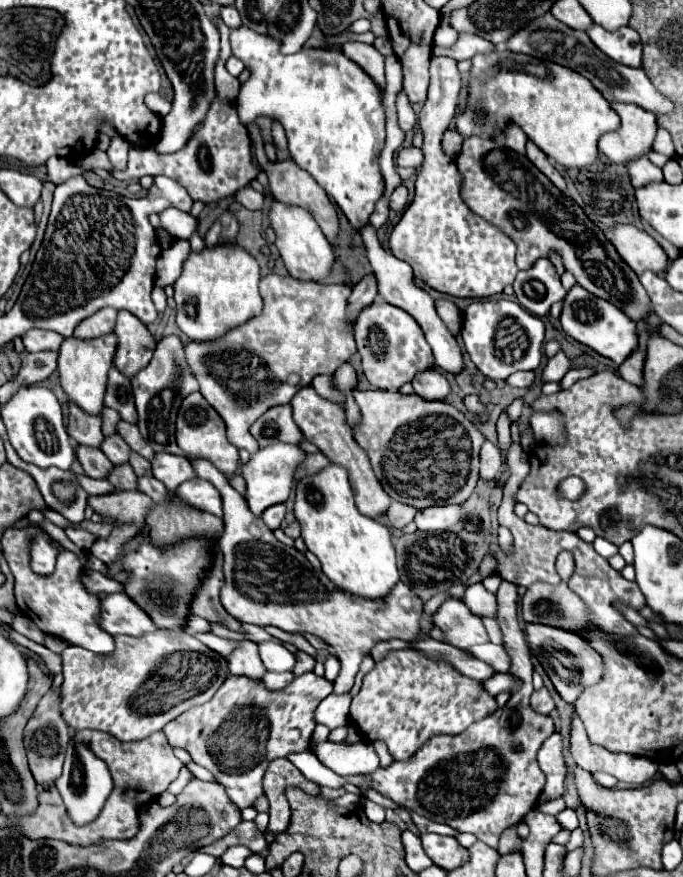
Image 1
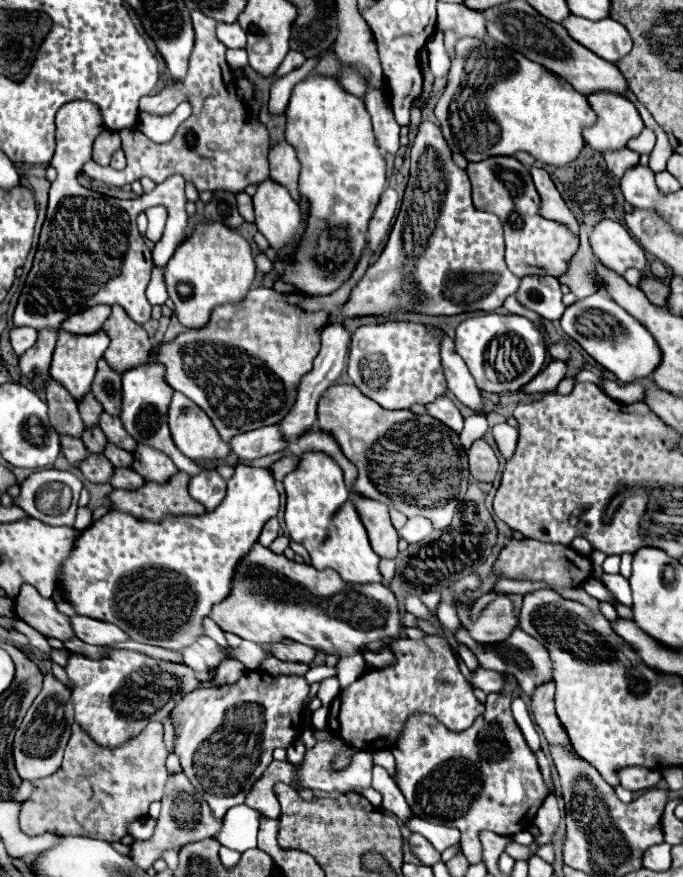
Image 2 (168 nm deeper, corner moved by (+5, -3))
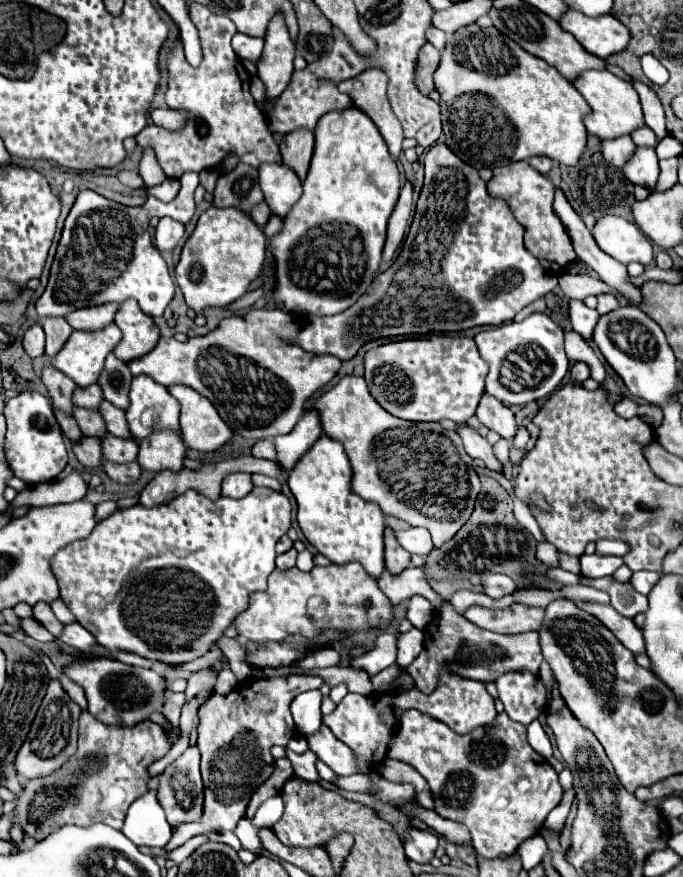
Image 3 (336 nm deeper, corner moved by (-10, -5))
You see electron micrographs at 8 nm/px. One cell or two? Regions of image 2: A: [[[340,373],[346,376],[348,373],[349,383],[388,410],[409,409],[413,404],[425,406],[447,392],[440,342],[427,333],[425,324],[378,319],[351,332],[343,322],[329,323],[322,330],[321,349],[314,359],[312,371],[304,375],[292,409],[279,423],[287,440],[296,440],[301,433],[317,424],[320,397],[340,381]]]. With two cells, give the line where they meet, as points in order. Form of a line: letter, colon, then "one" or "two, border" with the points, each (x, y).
A: two, border (353, 332), (346, 356), (345, 372)

